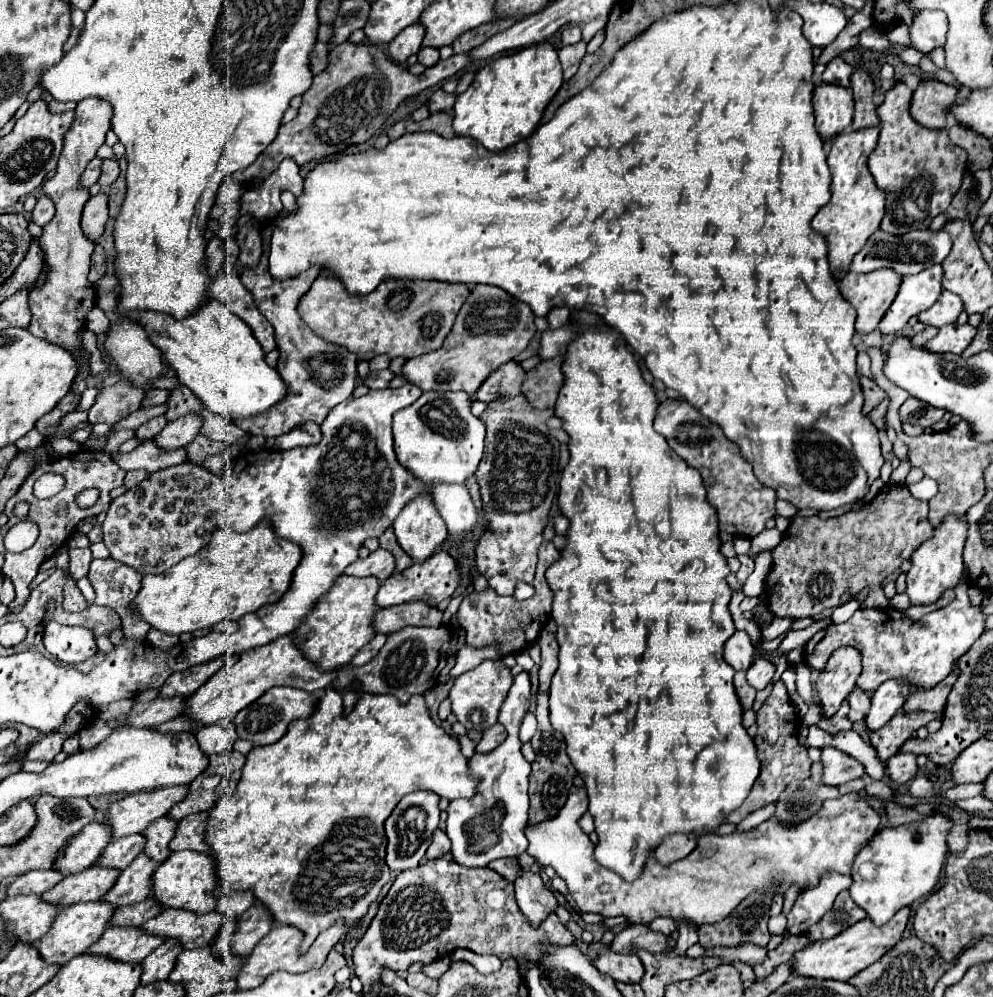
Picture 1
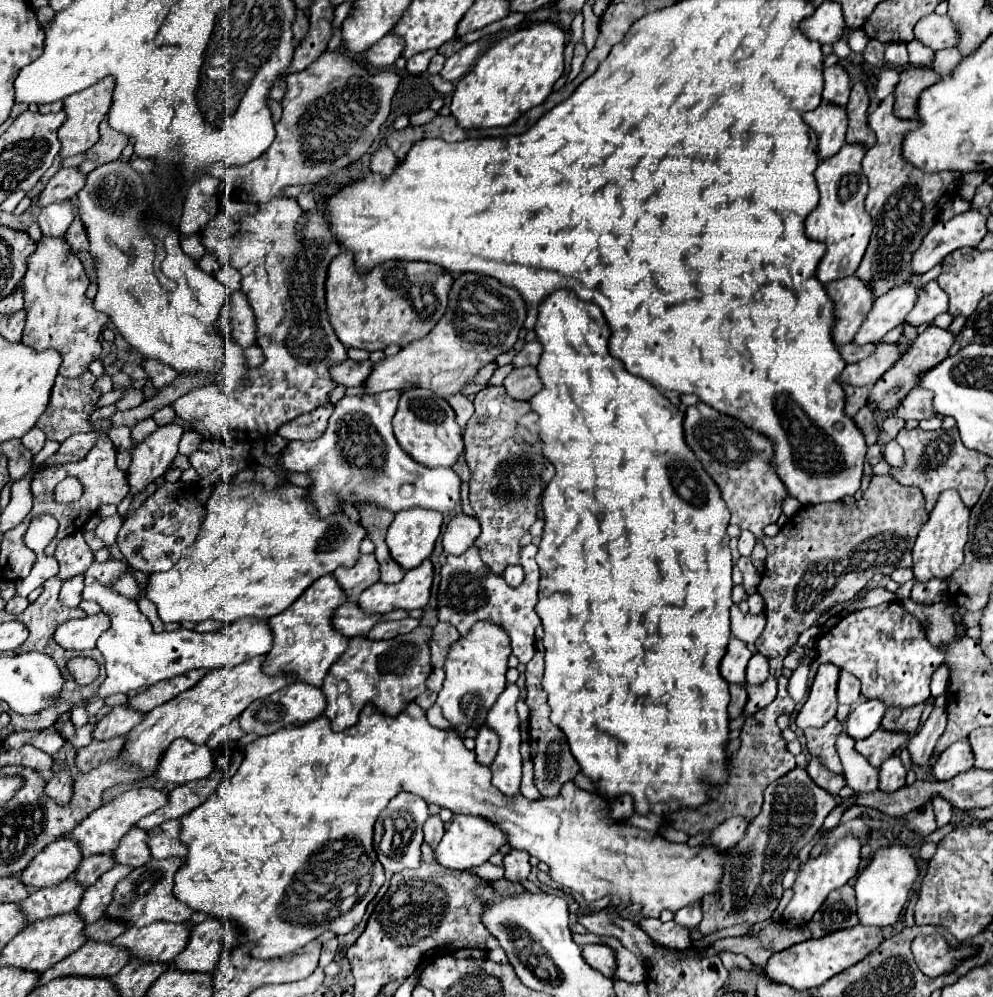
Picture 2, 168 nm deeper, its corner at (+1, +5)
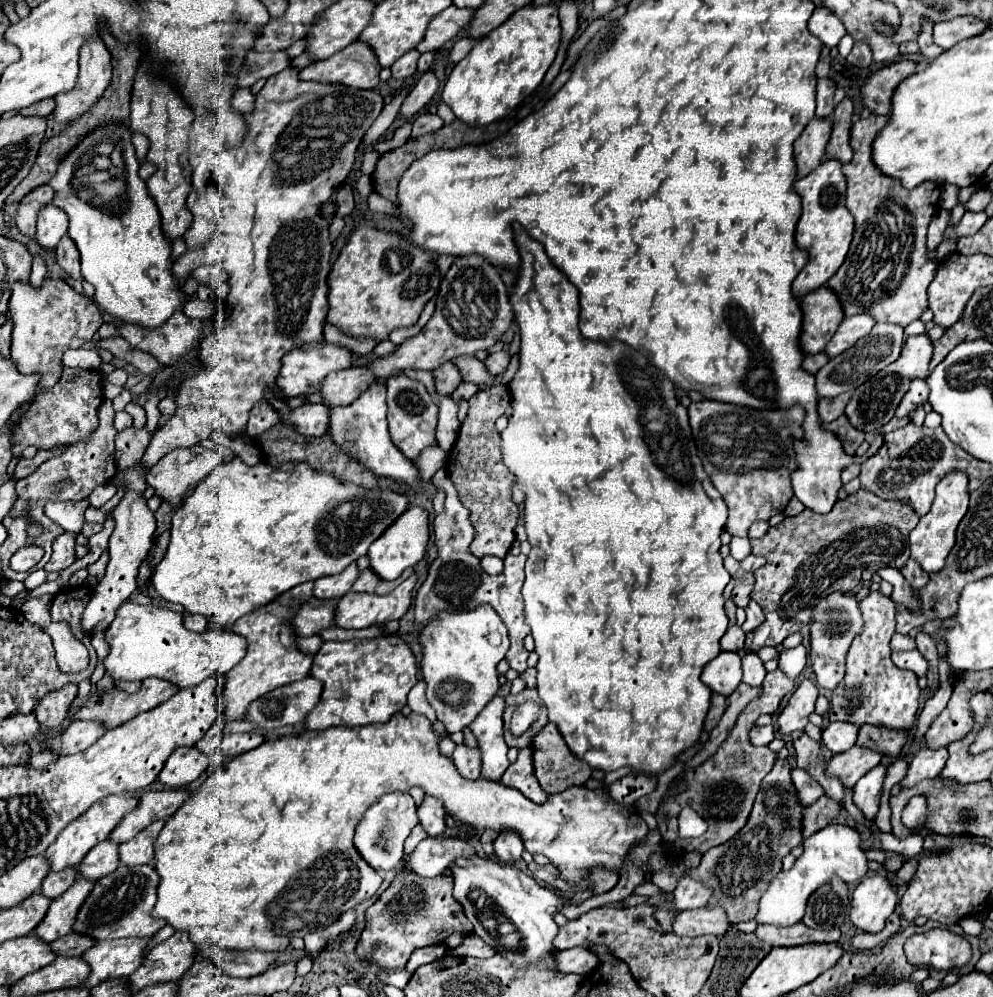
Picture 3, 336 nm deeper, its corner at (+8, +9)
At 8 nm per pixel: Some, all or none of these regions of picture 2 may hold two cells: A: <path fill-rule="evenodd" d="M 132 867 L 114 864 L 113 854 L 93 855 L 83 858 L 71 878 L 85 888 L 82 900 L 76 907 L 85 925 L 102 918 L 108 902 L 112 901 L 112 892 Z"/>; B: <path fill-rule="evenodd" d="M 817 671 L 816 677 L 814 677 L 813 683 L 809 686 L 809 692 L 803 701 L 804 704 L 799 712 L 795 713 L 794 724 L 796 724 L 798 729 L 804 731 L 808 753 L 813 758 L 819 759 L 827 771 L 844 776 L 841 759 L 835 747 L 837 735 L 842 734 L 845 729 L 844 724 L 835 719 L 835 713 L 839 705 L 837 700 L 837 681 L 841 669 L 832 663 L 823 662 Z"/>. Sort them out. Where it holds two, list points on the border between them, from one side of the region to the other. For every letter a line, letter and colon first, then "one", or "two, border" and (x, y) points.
A: two, border (114, 866), (108, 868), (90, 886), (85, 888)
B: two, border (834, 718), (832, 717), (822, 726), (807, 727), (803, 730)

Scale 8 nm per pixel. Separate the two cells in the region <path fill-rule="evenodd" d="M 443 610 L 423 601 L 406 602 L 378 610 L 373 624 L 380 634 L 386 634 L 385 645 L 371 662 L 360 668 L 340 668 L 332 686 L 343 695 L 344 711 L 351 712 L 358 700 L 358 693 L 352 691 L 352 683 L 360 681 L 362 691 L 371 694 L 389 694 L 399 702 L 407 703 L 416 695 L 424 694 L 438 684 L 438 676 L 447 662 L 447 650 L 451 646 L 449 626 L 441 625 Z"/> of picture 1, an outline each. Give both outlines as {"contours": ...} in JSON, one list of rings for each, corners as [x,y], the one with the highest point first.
{"contours":[[[[423,601],[406,602],[378,610],[373,624],[380,634],[389,634],[406,626],[437,627],[443,622],[443,610]]],[[[448,625],[406,626],[387,634],[386,641],[371,662],[360,668],[349,666],[340,668],[339,675],[333,680],[333,688],[342,692],[346,713],[351,712],[358,700],[358,693],[352,691],[352,683],[356,681],[362,684],[362,691],[371,694],[389,694],[402,703],[407,703],[413,696],[423,695],[438,684],[437,677],[447,662],[447,650],[451,646],[451,631]]]]}

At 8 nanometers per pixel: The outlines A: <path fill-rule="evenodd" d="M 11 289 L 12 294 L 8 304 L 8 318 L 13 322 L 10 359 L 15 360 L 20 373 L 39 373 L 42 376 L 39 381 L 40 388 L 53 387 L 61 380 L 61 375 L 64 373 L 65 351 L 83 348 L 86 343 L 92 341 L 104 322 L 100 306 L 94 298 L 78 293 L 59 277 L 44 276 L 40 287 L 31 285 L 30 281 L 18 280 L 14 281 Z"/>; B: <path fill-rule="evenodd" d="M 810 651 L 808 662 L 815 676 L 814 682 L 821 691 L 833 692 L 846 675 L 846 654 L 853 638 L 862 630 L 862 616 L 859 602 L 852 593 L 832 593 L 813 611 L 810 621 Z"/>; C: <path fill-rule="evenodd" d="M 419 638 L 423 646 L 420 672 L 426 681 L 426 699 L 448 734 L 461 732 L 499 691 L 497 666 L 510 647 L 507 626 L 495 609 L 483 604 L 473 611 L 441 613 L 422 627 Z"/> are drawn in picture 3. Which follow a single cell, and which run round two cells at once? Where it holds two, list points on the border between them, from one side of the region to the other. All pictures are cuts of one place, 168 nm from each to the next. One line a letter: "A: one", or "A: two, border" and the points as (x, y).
A: one
B: one
C: one

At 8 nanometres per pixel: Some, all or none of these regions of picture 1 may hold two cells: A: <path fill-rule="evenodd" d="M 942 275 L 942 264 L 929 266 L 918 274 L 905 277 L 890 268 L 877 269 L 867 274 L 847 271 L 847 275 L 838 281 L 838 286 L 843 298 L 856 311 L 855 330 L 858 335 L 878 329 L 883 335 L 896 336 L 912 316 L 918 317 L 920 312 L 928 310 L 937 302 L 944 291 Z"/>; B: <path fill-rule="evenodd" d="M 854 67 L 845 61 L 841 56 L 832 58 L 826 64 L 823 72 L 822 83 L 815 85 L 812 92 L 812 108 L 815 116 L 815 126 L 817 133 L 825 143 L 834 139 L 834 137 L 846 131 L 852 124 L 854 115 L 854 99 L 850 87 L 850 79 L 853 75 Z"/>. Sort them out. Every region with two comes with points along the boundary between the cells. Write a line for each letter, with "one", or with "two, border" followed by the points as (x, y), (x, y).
A: two, border (903, 276), (893, 301), (878, 322), (878, 328)
B: two, border (822, 83), (840, 84), (849, 87)

